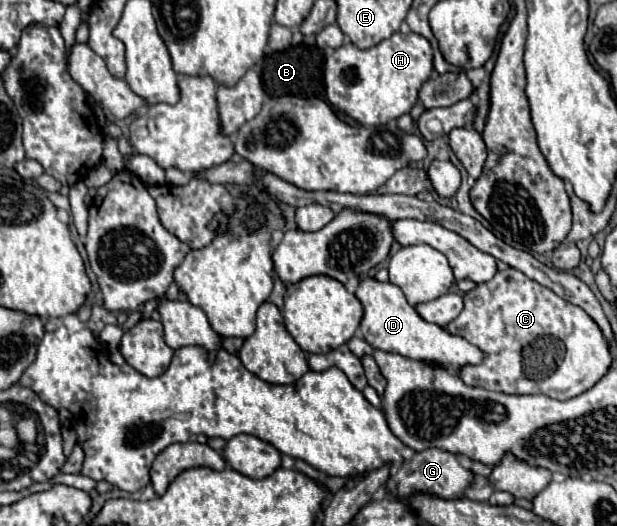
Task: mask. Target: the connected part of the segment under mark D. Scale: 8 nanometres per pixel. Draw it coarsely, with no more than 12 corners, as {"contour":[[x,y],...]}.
{"contour":[[362,278],[360,330],[378,350],[456,370],[484,358],[424,322],[392,282]]}

